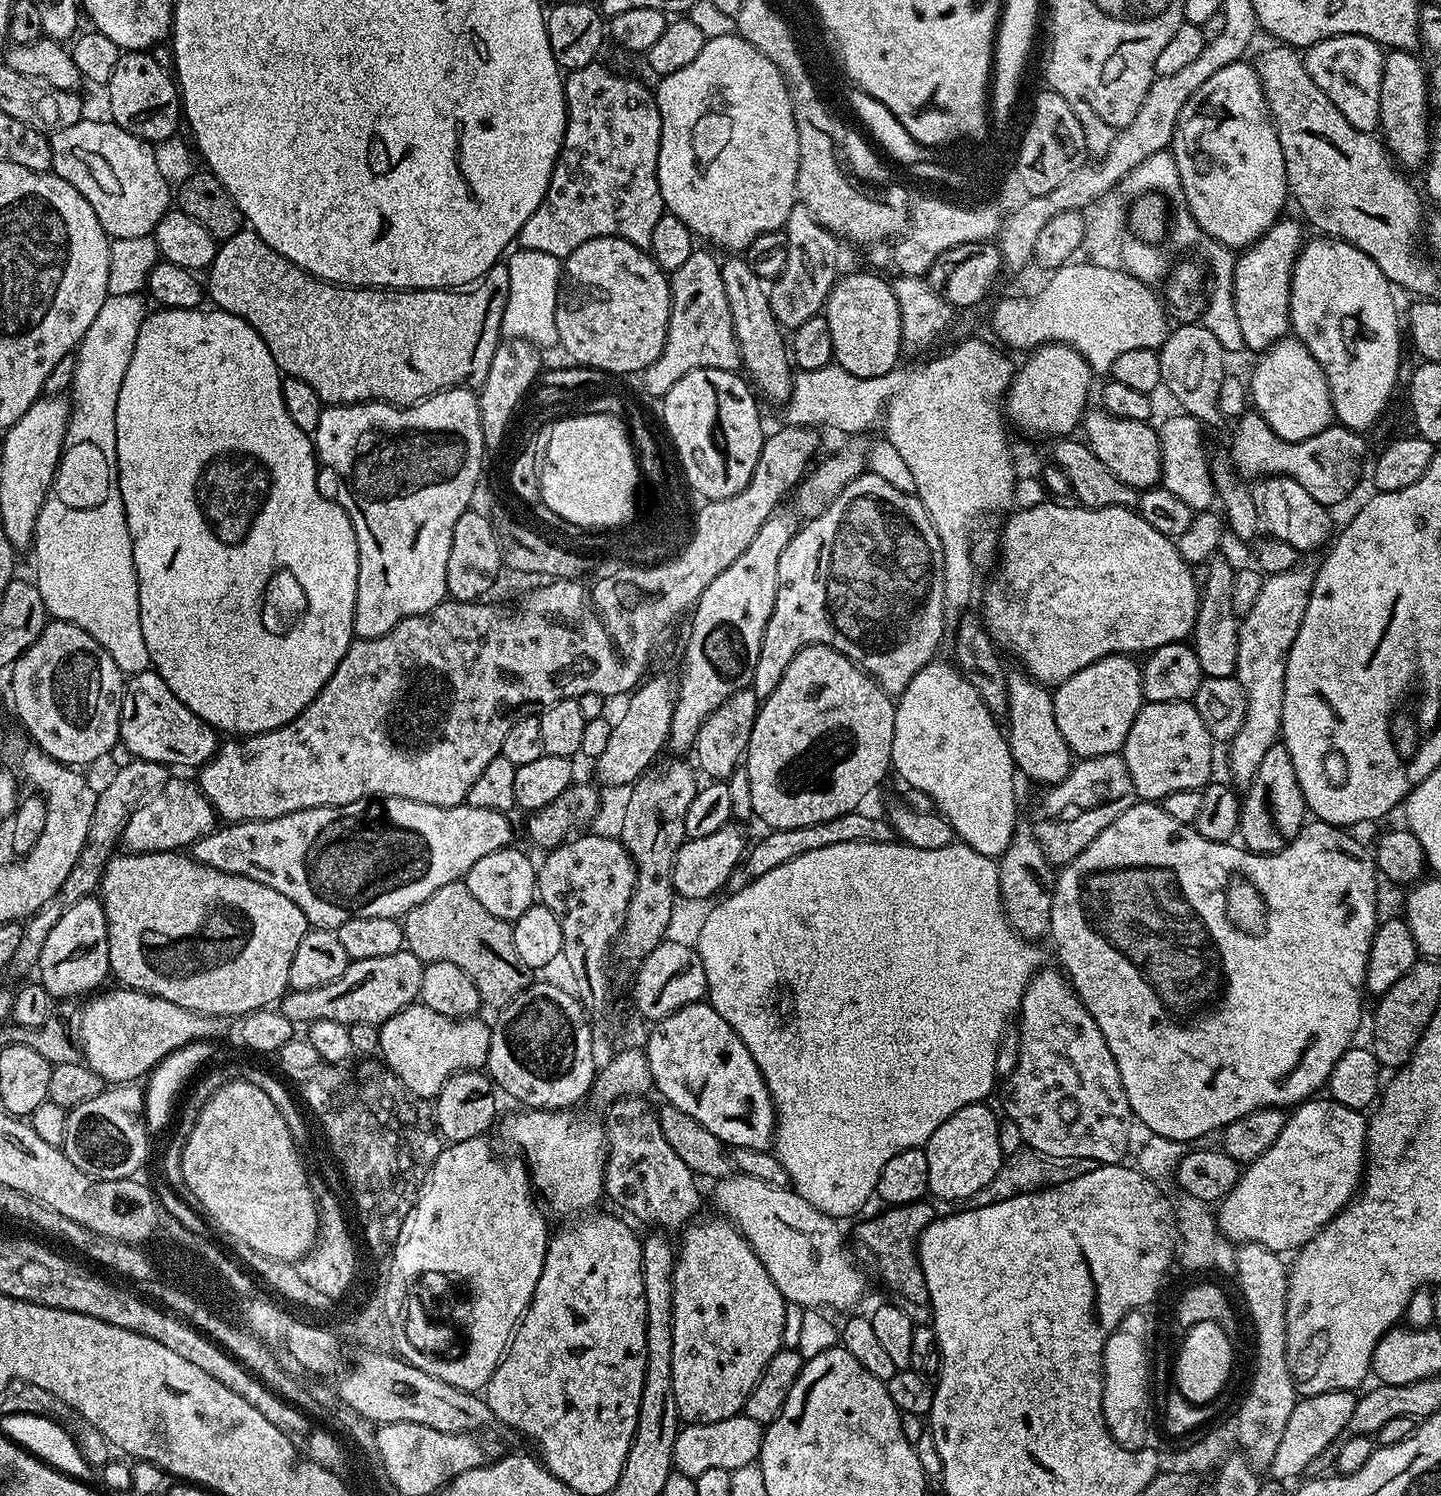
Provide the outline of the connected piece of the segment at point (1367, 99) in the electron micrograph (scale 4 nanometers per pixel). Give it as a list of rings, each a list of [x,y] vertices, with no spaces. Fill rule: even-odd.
[[[1346,34],[1331,36],[1317,44],[1311,44],[1302,59],[1314,86],[1338,106],[1342,118],[1354,126],[1354,130],[1375,133],[1380,126],[1380,91],[1384,73],[1385,49],[1365,36]]]

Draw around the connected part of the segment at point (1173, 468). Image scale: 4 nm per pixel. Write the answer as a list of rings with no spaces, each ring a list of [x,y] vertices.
[[[1187,414],[1172,416],[1164,425],[1159,425],[1160,449],[1162,450],[1162,486],[1170,490],[1186,506],[1193,510],[1208,510],[1217,499],[1216,487],[1212,485],[1210,452],[1204,449],[1204,432],[1200,421]]]

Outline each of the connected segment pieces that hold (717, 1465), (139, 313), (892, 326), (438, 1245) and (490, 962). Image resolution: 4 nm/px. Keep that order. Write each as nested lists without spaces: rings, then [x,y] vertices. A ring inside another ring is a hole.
[[[743,1414],[731,1416],[722,1422],[684,1424],[676,1433],[672,1466],[675,1471],[693,1478],[702,1474],[702,1470],[726,1470],[731,1473],[735,1468],[757,1463],[763,1441],[764,1428],[754,1422],[754,1418]]]
[[[140,294],[107,296],[102,310],[74,353],[76,369],[70,389],[70,415],[64,435],[64,449],[60,452],[60,464],[52,488],[38,514],[34,553],[36,552],[36,576],[34,583],[42,594],[44,609],[52,620],[65,620],[90,634],[125,674],[149,671],[152,659],[146,650],[146,638],[142,638],[140,603],[138,602],[138,578],[134,570],[134,550],[130,530],[126,522],[126,510],[122,506],[122,494],[116,472],[116,407],[118,390],[122,390],[122,378],[126,378],[126,366],[134,354],[134,342],[138,342],[138,330],[146,315],[145,297]]]
[[[867,271],[841,275],[828,291],[822,315],[830,326],[830,338],[834,338],[835,363],[858,378],[878,378],[893,371],[896,359],[901,359],[902,314],[891,283],[880,277],[883,275]]]
[[[485,1137],[467,1139],[441,1149],[421,1184],[418,1208],[410,1214],[399,1246],[399,1264],[424,1264],[424,1268],[432,1270],[440,1264],[440,1268],[452,1268],[452,1272],[464,1272],[464,1276],[476,1280],[476,1292],[480,1292],[480,1296],[476,1296],[476,1300],[480,1300],[480,1304],[476,1304],[476,1312],[480,1312],[480,1328],[476,1328],[476,1336],[472,1336],[472,1352],[468,1352],[468,1360],[460,1360],[456,1368],[448,1368],[448,1364],[432,1364],[430,1372],[467,1392],[483,1389],[492,1377],[492,1371],[503,1360],[516,1326],[538,1286],[550,1239],[550,1227],[544,1221],[527,1165],[518,1158],[504,1160],[496,1156],[486,1141]],[[476,1256],[480,1256],[480,1272],[476,1272]]]
[[[455,880],[442,886],[442,890],[434,890],[434,894],[430,894],[430,898],[426,898],[426,902],[418,902],[418,906],[414,906],[404,915],[402,923],[407,951],[413,952],[425,964],[432,964],[436,960],[454,962],[454,966],[458,966],[458,970],[462,970],[474,982],[481,1001],[485,1005],[493,1004],[493,1009],[503,1008],[521,990],[533,983],[533,973],[526,966],[526,962],[522,962],[522,958],[518,958],[518,950],[514,950],[512,924],[490,914],[490,910],[486,910],[486,906],[482,906],[482,902],[478,902],[478,898],[474,898],[474,894],[470,894],[467,883]]]

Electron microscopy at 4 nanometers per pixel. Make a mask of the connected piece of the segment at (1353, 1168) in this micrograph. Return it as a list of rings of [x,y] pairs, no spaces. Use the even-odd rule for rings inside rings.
[[[1313,1098],[1304,1101],[1303,1104],[1299,1105],[1299,1107],[1293,1111],[1296,1112],[1293,1116],[1291,1113],[1291,1115],[1285,1119],[1284,1125],[1282,1126],[1282,1134],[1278,1134],[1274,1146],[1270,1146],[1270,1150],[1266,1150],[1266,1154],[1262,1154],[1262,1158],[1258,1158],[1252,1164],[1247,1165],[1247,1167],[1241,1171],[1238,1182],[1230,1190],[1230,1194],[1219,1201],[1218,1208],[1220,1208],[1220,1213],[1217,1214],[1215,1223],[1222,1231],[1228,1232],[1228,1236],[1237,1236],[1240,1240],[1244,1240],[1245,1238],[1248,1240],[1262,1240],[1263,1245],[1270,1246],[1275,1251],[1288,1254],[1293,1250],[1299,1250],[1306,1242],[1310,1242],[1310,1238],[1314,1238],[1314,1234],[1321,1232],[1321,1230],[1353,1200],[1362,1183],[1362,1177],[1366,1167],[1366,1141],[1368,1139],[1366,1116],[1363,1111],[1342,1106],[1334,1099],[1320,1099],[1321,1098]]]

